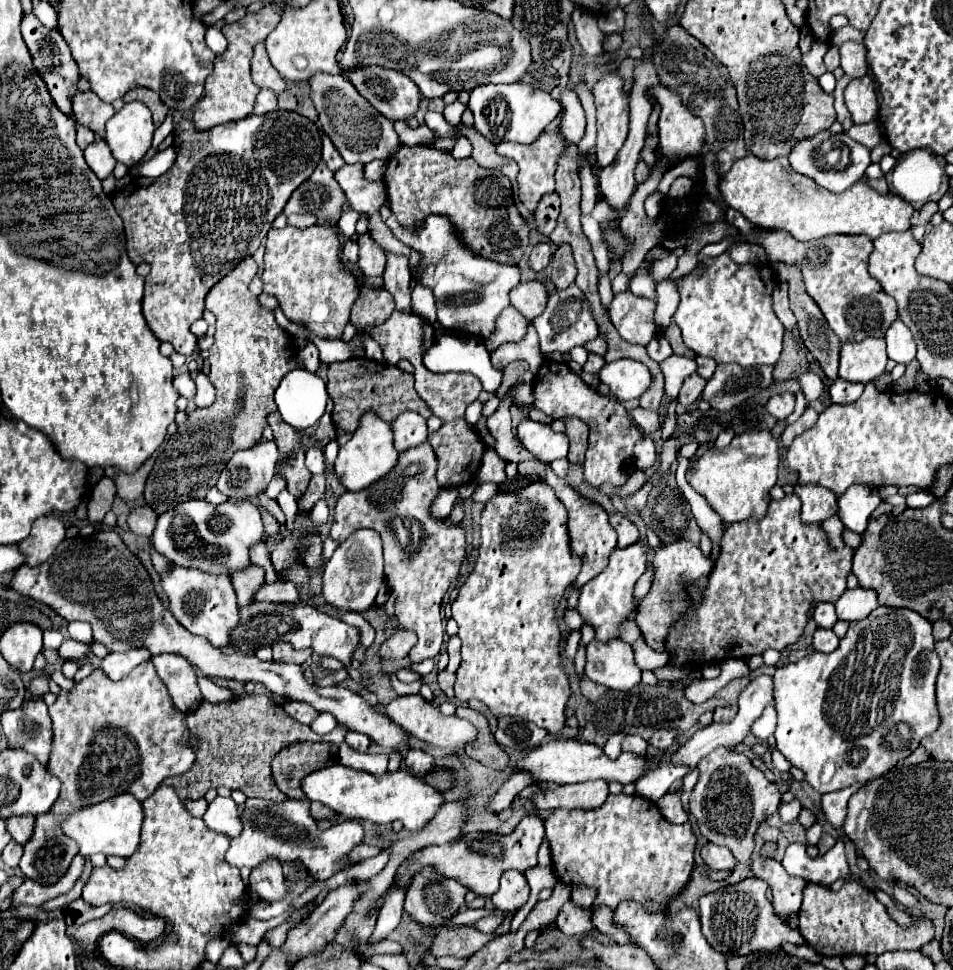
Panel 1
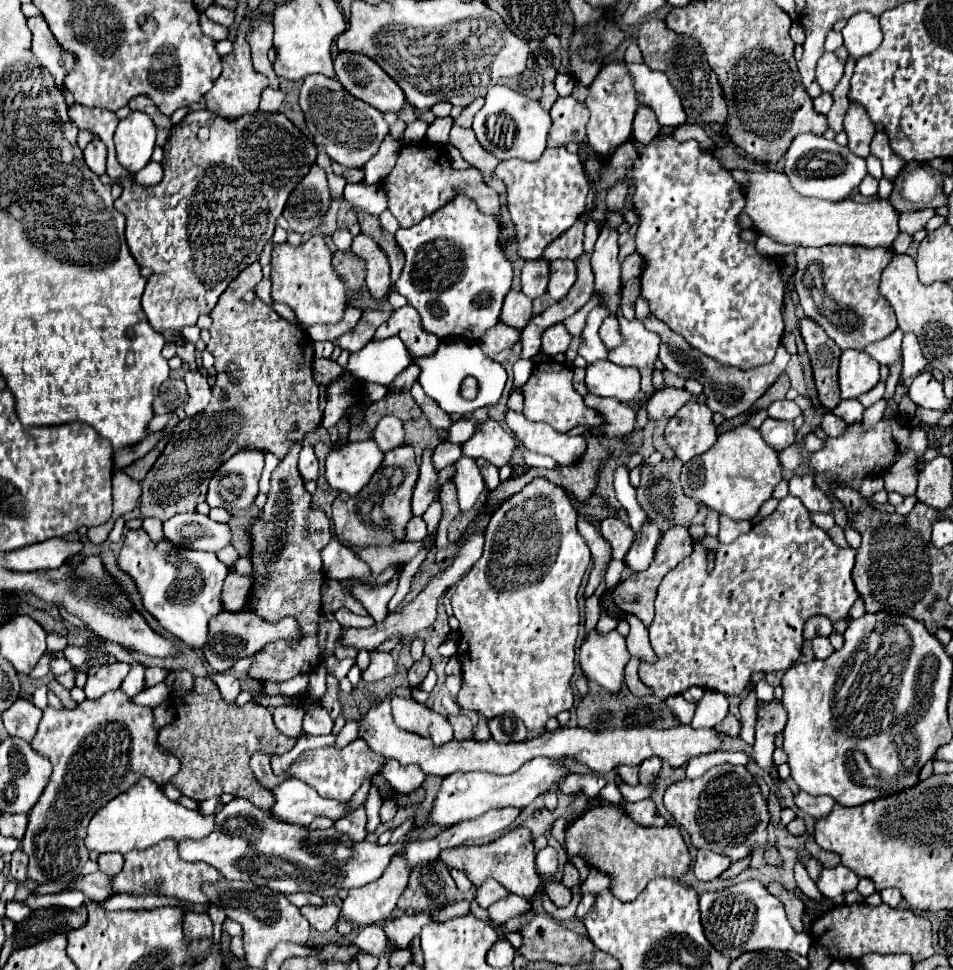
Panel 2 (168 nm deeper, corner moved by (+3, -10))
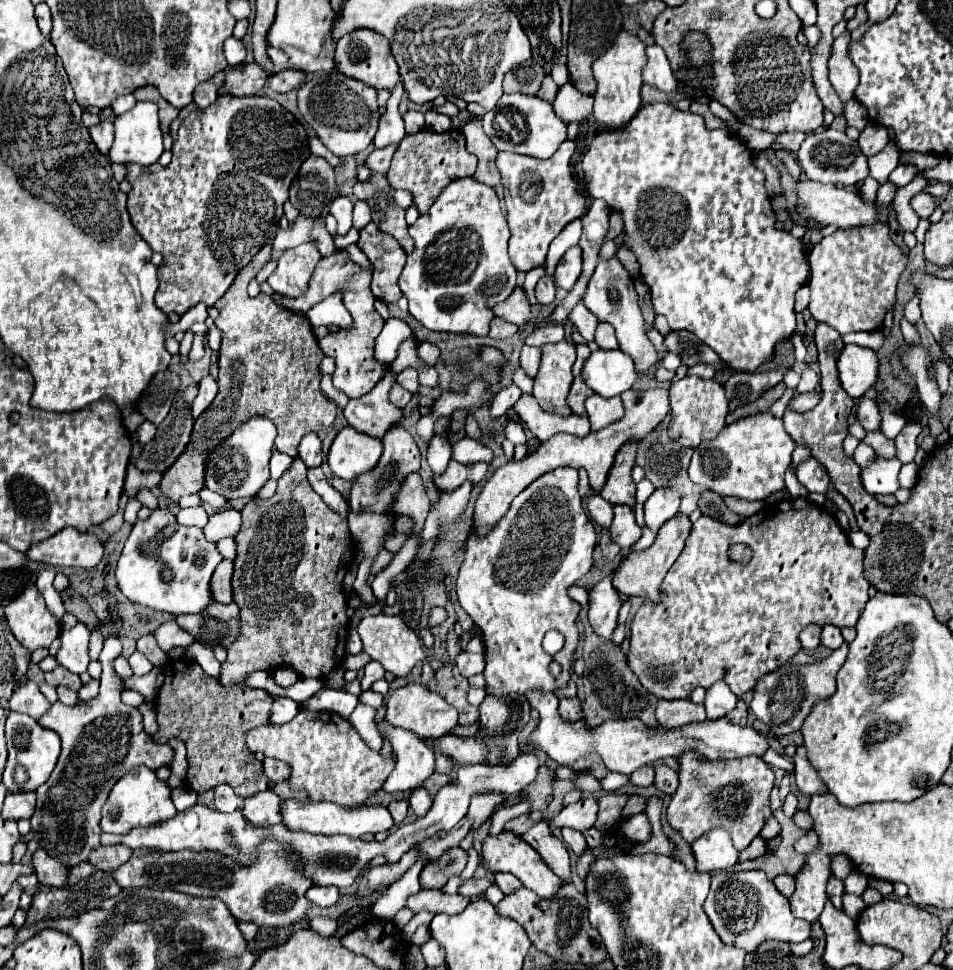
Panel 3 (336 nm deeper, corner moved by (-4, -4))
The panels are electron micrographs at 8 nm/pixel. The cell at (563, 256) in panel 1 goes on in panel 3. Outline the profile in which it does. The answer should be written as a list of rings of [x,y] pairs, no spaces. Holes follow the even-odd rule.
[[[572,246],[570,250],[566,250],[560,264],[556,266],[556,276],[554,276],[556,286],[564,290],[572,290],[572,286],[580,276],[580,270],[582,270],[582,250],[580,246]]]

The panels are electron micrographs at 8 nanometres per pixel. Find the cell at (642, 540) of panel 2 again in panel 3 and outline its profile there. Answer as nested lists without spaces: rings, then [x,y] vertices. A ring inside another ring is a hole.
[[[656,488],[652,492],[652,496],[644,502],[644,518],[650,530],[658,532],[658,528],[670,520],[672,516],[676,516],[678,506],[680,506],[682,498],[676,490],[670,488]]]

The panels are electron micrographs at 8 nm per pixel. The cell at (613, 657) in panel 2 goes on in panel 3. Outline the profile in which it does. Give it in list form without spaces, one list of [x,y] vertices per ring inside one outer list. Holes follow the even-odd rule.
[[[606,576],[588,590],[588,624],[598,636],[602,638],[612,636],[620,606],[622,600],[612,586],[612,576]]]

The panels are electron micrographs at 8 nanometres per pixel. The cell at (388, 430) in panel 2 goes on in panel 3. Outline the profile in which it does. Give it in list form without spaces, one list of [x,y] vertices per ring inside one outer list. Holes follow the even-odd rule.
[[[388,370],[388,374],[380,380],[380,384],[372,392],[358,400],[350,400],[344,408],[348,424],[374,438],[382,438],[388,428],[396,426],[402,418],[402,412],[388,400],[388,392],[394,382],[396,374]]]

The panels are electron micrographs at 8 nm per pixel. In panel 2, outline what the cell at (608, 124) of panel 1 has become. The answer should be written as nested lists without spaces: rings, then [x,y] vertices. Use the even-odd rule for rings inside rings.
[[[613,62],[601,68],[601,72],[595,76],[595,80],[589,86],[589,96],[585,104],[591,112],[591,118],[587,124],[587,140],[601,158],[609,158],[621,144],[625,144],[631,138],[633,118],[639,108],[633,92],[633,80],[629,72],[625,72],[625,64]]]

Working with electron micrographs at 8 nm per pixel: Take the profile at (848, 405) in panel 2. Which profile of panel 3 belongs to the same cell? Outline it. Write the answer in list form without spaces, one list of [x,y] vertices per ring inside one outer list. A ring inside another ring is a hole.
[[[868,398],[858,400],[858,420],[866,430],[880,430],[882,416],[874,400],[868,400]]]

